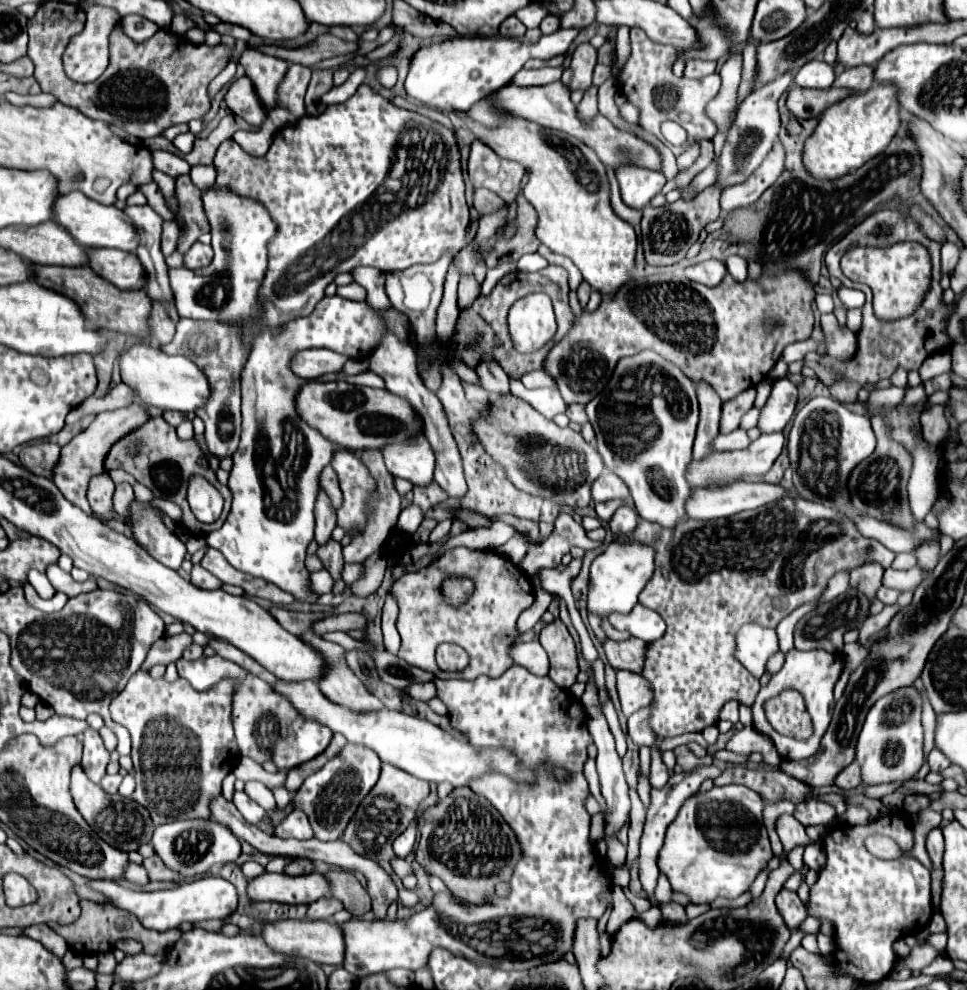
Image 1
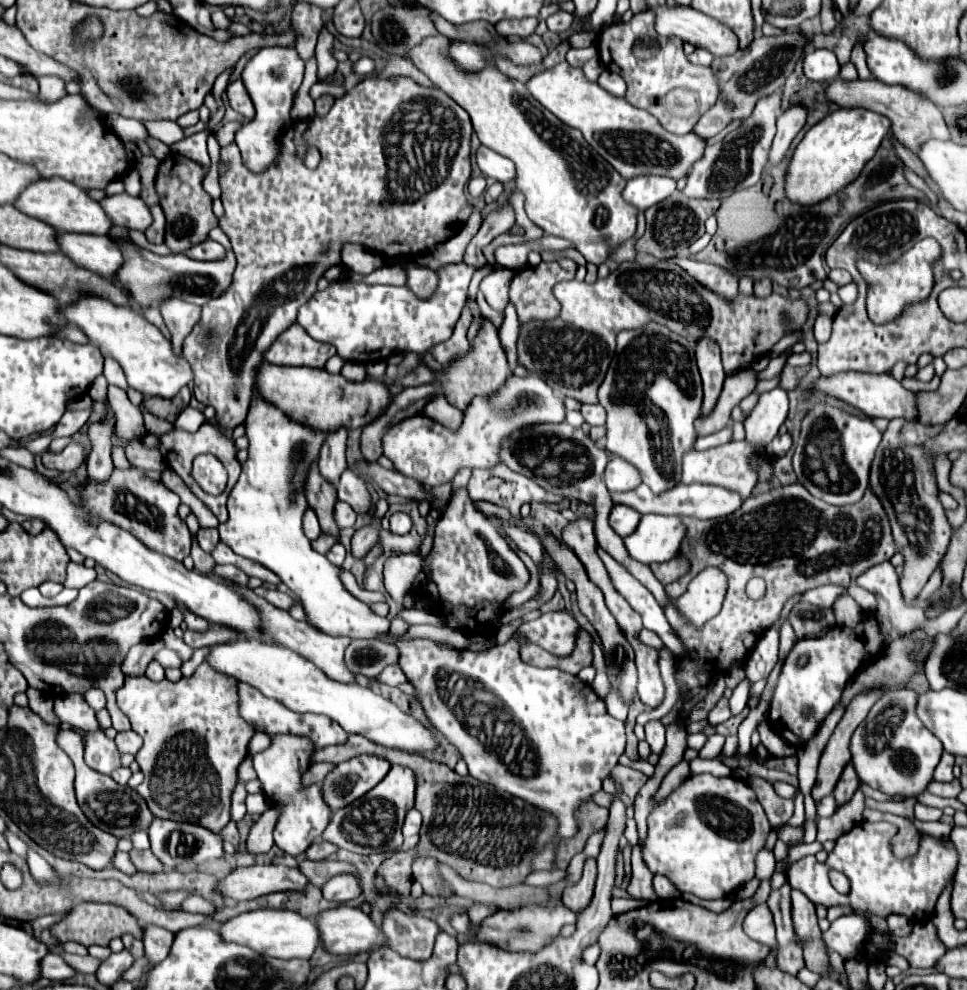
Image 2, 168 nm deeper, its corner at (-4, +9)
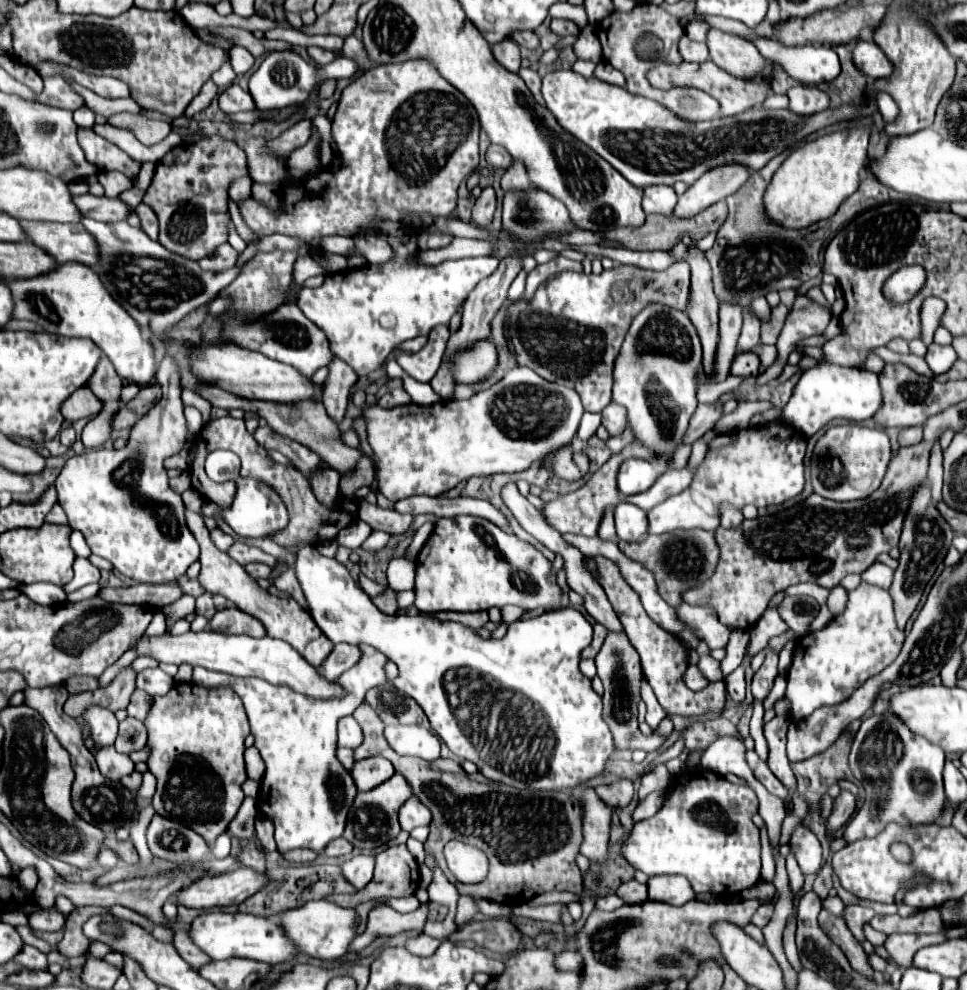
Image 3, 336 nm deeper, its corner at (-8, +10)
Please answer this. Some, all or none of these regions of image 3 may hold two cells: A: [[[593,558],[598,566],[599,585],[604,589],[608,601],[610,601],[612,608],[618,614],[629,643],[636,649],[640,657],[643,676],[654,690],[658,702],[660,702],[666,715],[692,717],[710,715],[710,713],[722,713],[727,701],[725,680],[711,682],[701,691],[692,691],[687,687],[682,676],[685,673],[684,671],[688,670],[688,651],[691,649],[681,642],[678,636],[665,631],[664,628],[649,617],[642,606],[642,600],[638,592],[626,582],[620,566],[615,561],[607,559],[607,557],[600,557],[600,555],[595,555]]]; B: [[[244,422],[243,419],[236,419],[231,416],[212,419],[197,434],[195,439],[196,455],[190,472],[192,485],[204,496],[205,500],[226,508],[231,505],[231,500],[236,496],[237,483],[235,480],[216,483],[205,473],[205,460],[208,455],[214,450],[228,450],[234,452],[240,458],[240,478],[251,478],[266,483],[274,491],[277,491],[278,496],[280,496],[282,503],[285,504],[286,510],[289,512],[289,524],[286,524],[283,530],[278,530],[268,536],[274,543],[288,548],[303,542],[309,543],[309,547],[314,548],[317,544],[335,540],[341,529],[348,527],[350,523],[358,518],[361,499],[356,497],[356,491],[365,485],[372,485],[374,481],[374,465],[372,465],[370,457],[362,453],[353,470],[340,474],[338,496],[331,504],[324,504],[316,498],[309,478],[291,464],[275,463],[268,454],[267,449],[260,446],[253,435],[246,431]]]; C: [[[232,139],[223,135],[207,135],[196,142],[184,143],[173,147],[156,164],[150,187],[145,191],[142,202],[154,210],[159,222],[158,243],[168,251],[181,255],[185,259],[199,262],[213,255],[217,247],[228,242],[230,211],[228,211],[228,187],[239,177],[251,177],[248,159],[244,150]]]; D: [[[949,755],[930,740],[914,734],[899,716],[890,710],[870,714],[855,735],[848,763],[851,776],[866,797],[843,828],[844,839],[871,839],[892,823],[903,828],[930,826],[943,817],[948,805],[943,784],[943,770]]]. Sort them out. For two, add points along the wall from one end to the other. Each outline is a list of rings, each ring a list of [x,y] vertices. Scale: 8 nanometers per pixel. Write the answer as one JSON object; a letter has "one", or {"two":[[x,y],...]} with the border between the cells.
{"A":"one","B":"one","C":"one","D":"one"}

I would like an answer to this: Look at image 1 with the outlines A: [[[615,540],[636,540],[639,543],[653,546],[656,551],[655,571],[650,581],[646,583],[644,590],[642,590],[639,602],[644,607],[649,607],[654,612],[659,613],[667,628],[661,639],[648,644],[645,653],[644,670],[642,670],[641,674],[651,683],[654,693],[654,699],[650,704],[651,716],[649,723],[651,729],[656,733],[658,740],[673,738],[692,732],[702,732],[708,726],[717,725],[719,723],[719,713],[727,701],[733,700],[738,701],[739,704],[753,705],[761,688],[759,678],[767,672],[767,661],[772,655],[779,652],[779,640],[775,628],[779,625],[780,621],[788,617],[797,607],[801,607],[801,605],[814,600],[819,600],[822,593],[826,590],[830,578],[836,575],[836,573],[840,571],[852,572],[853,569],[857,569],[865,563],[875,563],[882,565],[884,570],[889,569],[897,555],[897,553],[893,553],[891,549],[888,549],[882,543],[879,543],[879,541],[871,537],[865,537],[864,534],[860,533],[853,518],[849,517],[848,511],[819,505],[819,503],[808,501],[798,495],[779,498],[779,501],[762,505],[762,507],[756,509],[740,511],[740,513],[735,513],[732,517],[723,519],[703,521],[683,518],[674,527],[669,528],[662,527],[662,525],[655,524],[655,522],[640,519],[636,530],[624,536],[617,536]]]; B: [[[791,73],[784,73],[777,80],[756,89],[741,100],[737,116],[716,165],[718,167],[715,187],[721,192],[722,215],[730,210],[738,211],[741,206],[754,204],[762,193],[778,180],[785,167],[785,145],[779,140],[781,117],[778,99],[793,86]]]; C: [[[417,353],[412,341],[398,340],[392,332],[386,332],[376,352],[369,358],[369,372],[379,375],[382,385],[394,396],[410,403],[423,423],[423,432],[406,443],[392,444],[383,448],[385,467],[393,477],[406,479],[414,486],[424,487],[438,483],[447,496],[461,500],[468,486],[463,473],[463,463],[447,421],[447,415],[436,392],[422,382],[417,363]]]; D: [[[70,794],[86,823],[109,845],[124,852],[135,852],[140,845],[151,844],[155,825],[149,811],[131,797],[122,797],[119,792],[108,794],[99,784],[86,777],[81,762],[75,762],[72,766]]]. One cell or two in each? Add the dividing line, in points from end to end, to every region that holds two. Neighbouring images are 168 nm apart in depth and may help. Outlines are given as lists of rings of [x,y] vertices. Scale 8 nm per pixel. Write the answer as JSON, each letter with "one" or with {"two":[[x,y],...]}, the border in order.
{"A":{"two":[[774,628],[764,627],[758,623],[745,623],[736,633],[734,655],[758,678]]},"B":{"two":[[778,140],[771,146],[771,149],[758,166],[742,182],[731,184],[721,192]]},"C":{"two":[[423,432],[422,434],[434,454],[433,481]]},"D":"one"}

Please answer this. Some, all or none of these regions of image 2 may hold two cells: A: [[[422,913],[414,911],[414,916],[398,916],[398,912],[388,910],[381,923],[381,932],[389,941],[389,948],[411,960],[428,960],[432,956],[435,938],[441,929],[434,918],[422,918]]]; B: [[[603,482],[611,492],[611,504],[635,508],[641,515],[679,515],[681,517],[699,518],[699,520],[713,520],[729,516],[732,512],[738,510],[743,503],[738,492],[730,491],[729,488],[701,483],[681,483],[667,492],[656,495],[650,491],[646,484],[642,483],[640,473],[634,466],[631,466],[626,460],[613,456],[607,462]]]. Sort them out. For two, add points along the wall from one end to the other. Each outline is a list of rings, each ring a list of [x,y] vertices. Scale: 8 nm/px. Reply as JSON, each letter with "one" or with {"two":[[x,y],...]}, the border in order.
{"A":"one","B":{"two":[[641,483],[634,489],[611,493]]}}

